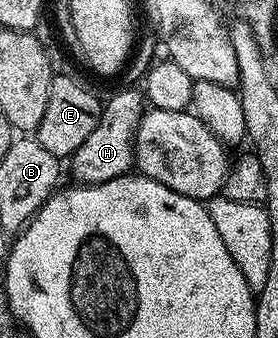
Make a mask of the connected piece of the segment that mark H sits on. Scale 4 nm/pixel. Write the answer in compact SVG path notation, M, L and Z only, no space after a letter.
M140 89L121 90L108 103L104 103L101 118L95 132L79 144L79 148L67 159L67 170L73 173L72 181L82 186L103 184L107 180L122 178L134 169L133 135L137 133L137 122L143 113L143 94Z

